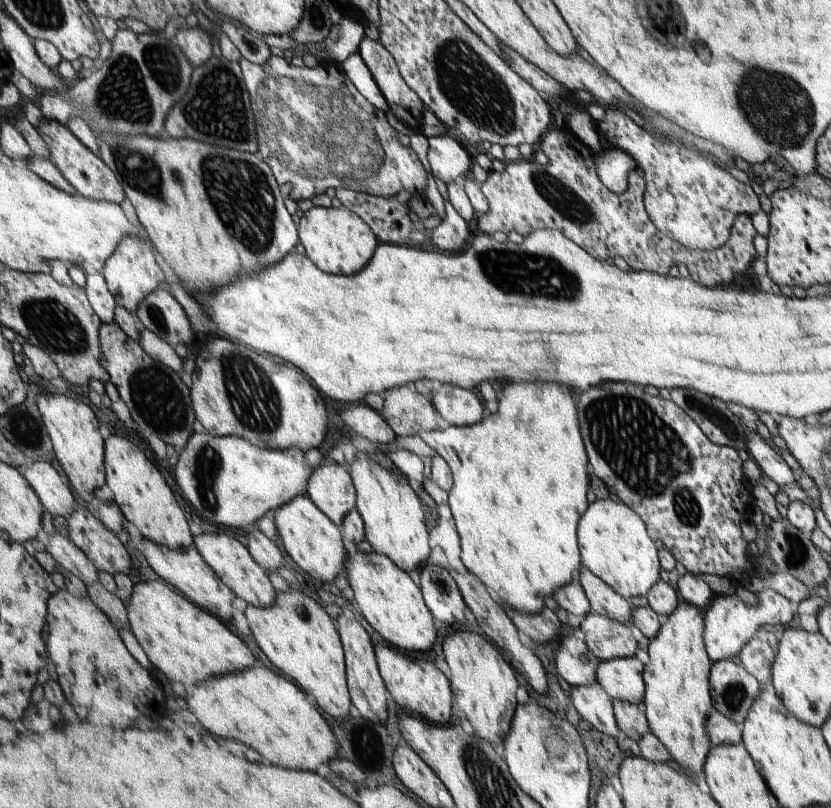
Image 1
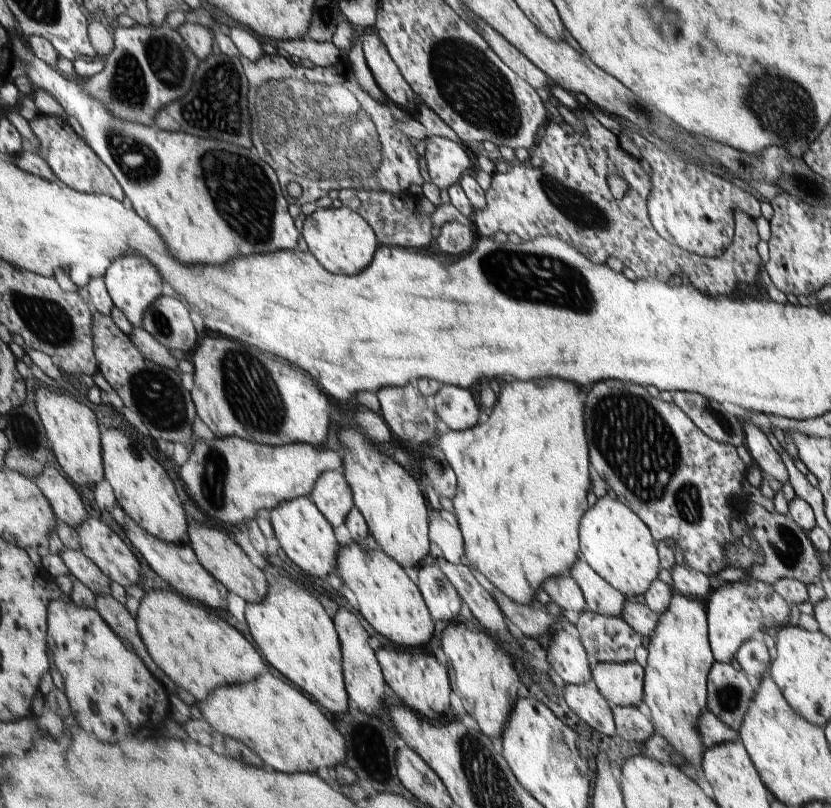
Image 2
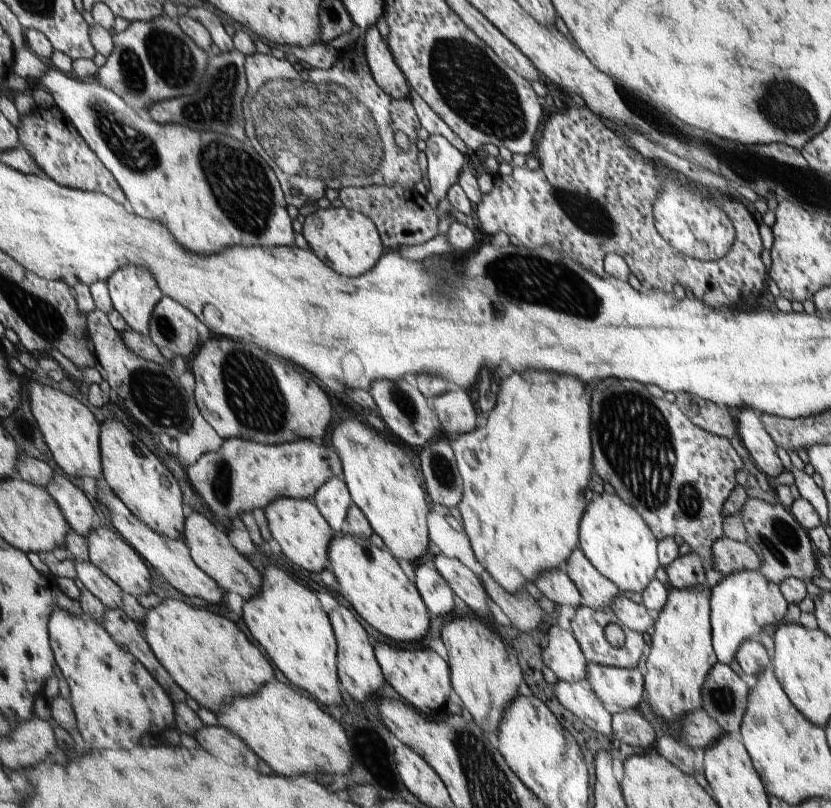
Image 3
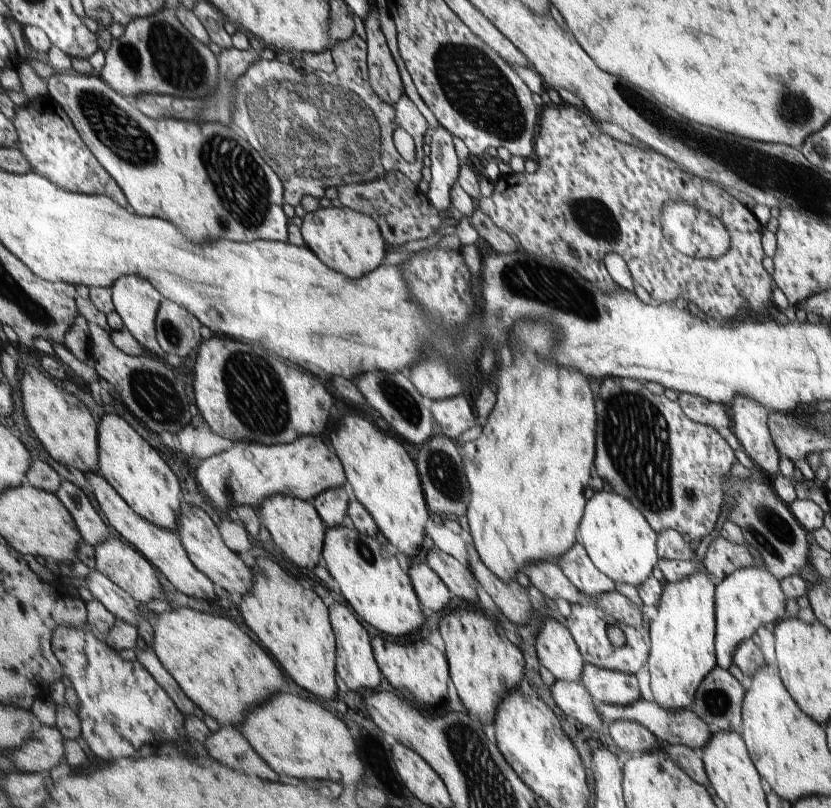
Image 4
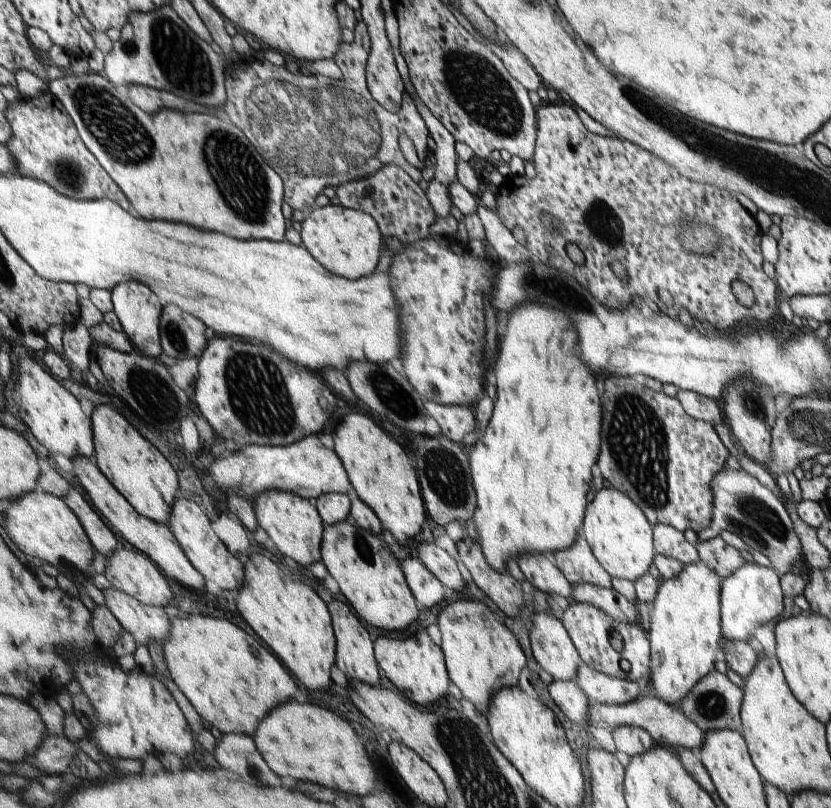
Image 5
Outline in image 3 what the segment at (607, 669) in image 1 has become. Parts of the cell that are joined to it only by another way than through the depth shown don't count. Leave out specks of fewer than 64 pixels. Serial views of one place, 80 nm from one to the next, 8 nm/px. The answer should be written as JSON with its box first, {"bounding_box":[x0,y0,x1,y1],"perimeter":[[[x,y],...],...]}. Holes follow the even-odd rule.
{"bounding_box":[586,663,645,710],"perimeter":[[[589,663],[586,680],[594,694],[612,710],[636,709],[645,689],[638,669],[623,669]]]}

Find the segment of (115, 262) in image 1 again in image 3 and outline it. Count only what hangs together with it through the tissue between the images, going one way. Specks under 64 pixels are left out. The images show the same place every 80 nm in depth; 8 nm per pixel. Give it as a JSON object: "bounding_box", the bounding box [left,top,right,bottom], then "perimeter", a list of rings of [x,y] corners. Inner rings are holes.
{"bounding_box":[106,266,164,338],"perimeter":[[[127,266],[115,271],[106,283],[113,308],[122,315],[130,329],[150,338],[149,322],[158,301],[164,296],[156,279],[144,267]]]}

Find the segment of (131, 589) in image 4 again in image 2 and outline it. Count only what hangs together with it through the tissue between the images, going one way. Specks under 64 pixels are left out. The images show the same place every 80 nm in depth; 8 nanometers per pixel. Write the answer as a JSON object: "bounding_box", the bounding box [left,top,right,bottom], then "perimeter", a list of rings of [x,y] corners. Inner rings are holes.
{"bounding_box":[76,515,140,587],"perimeter":[[[92,515],[76,527],[82,552],[123,587],[140,582],[140,564],[128,544]]]}

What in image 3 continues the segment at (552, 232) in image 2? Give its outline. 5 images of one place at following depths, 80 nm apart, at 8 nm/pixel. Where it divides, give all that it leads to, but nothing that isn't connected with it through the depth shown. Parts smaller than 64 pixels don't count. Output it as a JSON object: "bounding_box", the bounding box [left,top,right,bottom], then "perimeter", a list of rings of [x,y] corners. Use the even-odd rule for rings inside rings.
{"bounding_box":[474,104,769,311],"perimeter":[[[571,104],[565,109],[547,112],[538,135],[533,152],[540,163],[537,170],[513,167],[509,175],[499,172],[492,176],[492,191],[483,194],[481,201],[474,206],[480,230],[489,236],[497,232],[516,236],[522,245],[529,249],[552,247],[600,278],[604,278],[606,274],[603,263],[605,256],[608,253],[619,254],[627,262],[631,273],[650,291],[660,289],[672,293],[674,286],[680,284],[690,295],[716,311],[724,307],[734,308],[742,300],[744,292],[748,298],[764,293],[766,290],[764,284],[769,278],[760,258],[763,244],[759,233],[759,222],[738,198],[732,199],[718,189],[691,181],[682,172],[670,168],[665,162],[657,160],[646,162],[638,151],[624,143],[624,139],[617,136],[609,124],[596,116],[586,105],[579,107]],[[665,175],[671,175],[678,184],[693,187],[693,190],[702,197],[712,199],[717,207],[729,216],[735,228],[735,239],[730,252],[724,258],[717,261],[701,261],[686,256],[660,236],[655,227],[653,206],[663,189]]]}

